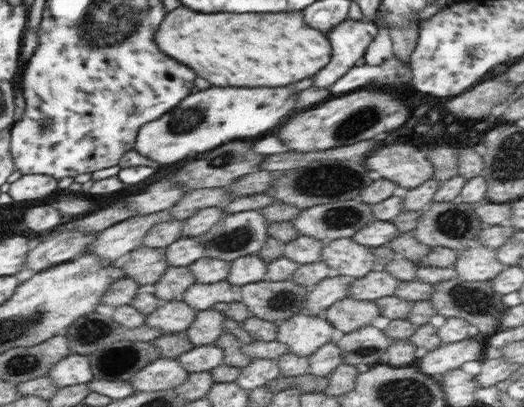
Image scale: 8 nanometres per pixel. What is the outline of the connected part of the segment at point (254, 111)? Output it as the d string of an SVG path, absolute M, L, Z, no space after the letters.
M295 86L287 88L209 88L191 94L187 102L181 102L162 117L143 125L139 129L136 150L157 160L159 164L177 164L191 160L203 152L215 150L233 140L245 140L261 136L285 122L291 110L297 108L299 92Z

